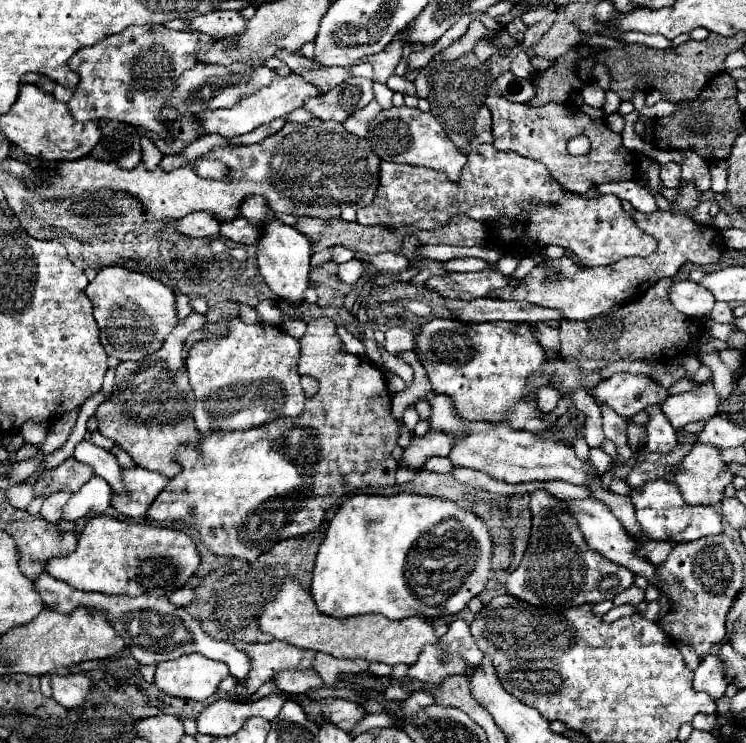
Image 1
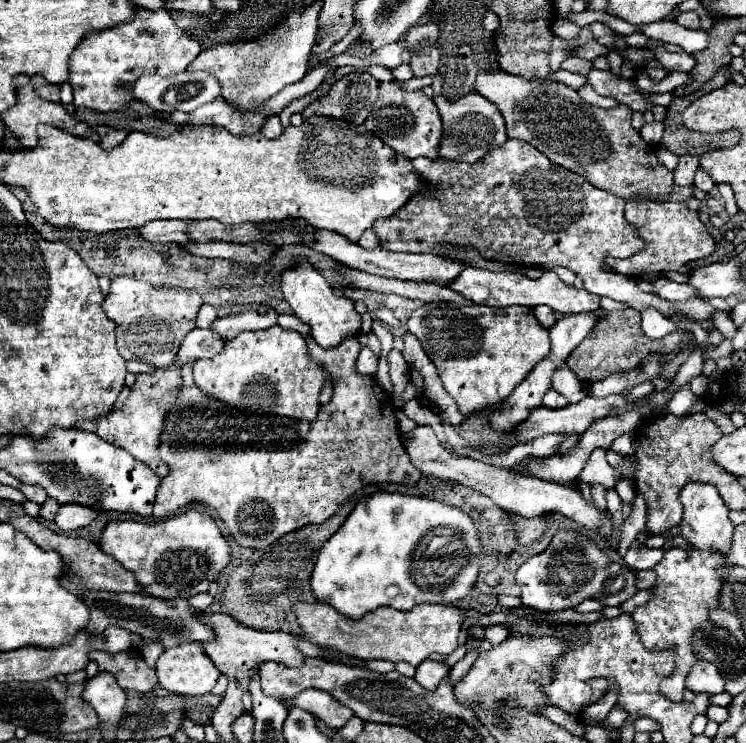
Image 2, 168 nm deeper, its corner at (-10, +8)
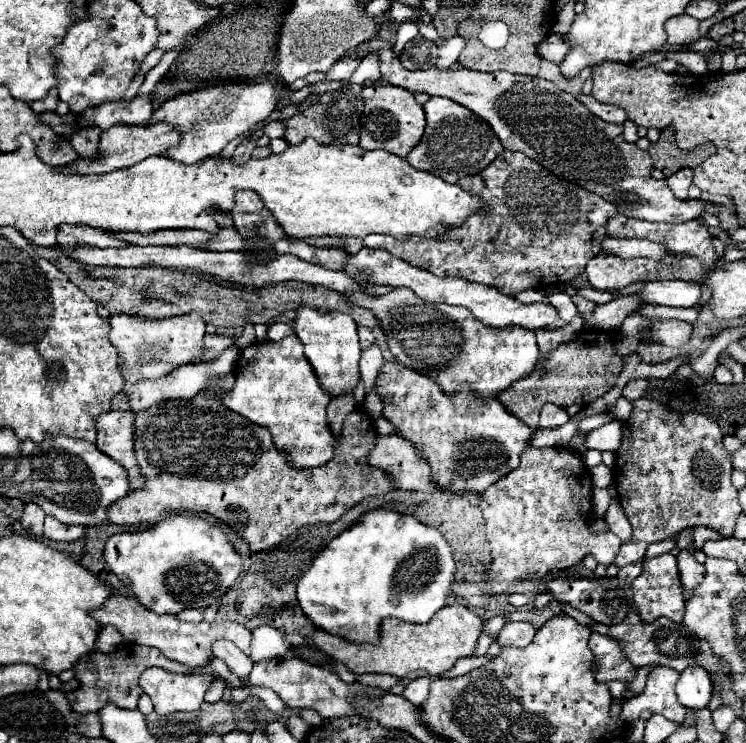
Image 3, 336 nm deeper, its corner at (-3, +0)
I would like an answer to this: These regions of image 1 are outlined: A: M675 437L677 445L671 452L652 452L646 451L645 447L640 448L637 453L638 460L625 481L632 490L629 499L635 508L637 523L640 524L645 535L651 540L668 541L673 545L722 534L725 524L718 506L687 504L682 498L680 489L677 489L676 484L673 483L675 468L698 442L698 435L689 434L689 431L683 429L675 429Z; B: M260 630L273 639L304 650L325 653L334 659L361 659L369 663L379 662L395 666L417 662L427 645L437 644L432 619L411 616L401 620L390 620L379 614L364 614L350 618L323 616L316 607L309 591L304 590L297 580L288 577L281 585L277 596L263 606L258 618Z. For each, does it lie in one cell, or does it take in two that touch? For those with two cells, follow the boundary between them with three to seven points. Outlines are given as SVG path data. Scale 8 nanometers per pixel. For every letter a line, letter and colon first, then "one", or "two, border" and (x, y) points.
A: two, border (672, 483), (669, 480), (658, 478), (646, 481), (638, 487), (631, 489)
B: one

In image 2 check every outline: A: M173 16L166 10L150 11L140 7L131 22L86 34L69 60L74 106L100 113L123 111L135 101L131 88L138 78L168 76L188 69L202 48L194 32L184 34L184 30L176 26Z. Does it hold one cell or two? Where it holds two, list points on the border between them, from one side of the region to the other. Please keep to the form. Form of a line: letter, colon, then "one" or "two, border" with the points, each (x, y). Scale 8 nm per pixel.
A: one

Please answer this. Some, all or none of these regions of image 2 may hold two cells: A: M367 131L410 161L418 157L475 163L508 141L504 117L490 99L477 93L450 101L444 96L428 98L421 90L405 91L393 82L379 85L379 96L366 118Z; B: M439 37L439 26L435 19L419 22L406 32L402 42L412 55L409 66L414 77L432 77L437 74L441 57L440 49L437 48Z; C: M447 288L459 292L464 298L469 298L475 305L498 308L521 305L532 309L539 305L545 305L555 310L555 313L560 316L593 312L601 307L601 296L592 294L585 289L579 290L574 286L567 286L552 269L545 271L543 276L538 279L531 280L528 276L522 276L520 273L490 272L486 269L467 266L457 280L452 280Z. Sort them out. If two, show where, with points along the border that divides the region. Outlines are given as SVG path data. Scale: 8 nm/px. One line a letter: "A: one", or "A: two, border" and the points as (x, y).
A: two, border (433, 99), (442, 122), (442, 134), (438, 150), (440, 157)
B: one
C: one

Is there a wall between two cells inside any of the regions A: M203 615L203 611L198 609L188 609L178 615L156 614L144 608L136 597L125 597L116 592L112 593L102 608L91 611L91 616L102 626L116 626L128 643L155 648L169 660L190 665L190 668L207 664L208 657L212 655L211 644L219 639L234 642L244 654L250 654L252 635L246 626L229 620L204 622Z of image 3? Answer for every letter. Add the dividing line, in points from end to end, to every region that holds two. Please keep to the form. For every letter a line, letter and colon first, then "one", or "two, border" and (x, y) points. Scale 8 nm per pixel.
A: two, border (177, 615), (181, 621), (202, 621)

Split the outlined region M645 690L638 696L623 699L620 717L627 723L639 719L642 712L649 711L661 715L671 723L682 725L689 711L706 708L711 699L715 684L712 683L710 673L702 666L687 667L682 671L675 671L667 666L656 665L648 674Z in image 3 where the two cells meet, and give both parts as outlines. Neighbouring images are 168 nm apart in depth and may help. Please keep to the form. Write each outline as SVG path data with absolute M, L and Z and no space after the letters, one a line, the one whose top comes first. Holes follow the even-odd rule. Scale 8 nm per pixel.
M656 665L648 674L645 690L638 696L623 699L620 717L627 723L639 719L642 712L649 711L661 715L671 723L682 725L690 709L679 703L676 685L680 671L667 666Z
M702 666L687 667L680 671L676 685L679 703L690 711L706 708L711 699L715 684L710 673Z

